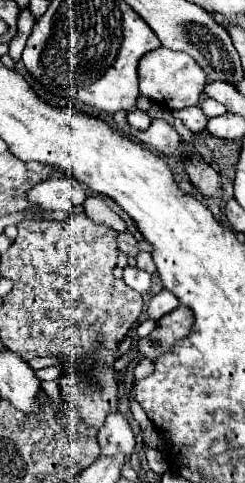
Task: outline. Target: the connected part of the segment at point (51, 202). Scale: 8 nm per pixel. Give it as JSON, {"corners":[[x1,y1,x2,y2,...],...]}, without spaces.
{"corners":[[51,177,27,191,27,201,39,211,69,211,85,201,83,187,69,177]]}

